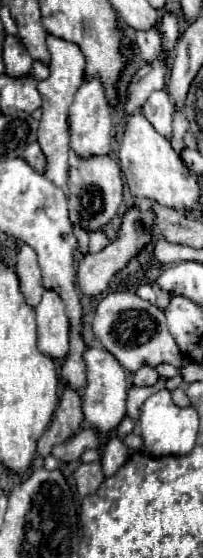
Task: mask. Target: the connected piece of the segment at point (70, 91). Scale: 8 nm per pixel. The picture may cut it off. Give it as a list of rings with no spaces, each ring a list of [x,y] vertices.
[[[47,34],[47,48],[51,52],[51,60],[49,60],[49,78],[39,82],[39,94],[43,98],[43,116],[39,122],[39,144],[43,148],[43,154],[47,156],[47,172],[45,176],[59,188],[63,188],[67,192],[67,152],[69,152],[69,140],[71,140],[71,132],[69,132],[69,106],[73,102],[73,94],[77,92],[77,88],[83,82],[85,76],[85,56],[79,50],[79,46],[75,46],[73,42],[67,42],[63,38],[55,38],[51,34]]]

